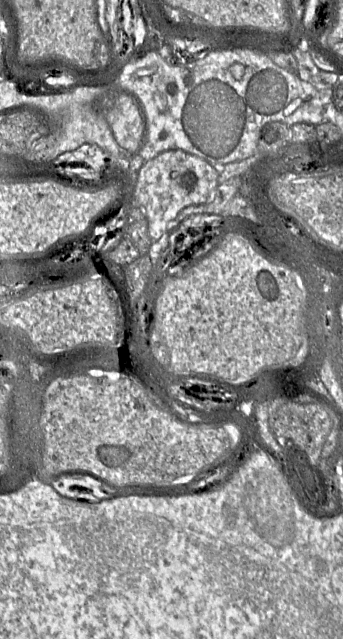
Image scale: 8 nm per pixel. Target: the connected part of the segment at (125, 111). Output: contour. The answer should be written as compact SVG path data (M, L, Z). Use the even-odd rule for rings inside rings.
M122 96L118 106L104 112L104 117L119 147L126 153L136 154L141 143L142 126L132 100Z

